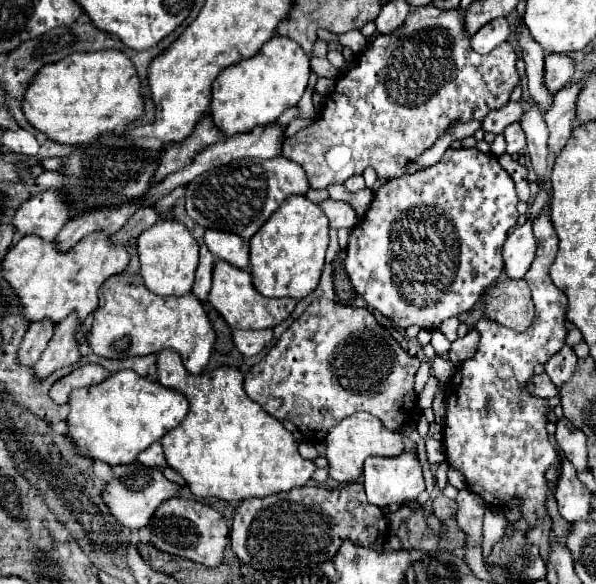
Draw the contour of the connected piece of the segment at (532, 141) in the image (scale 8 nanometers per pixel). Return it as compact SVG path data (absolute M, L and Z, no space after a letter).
M537 105L529 107L521 119L519 125L525 131L527 137L527 153L531 157L531 165L539 175L545 175L547 171L547 125L543 119L543 113Z

